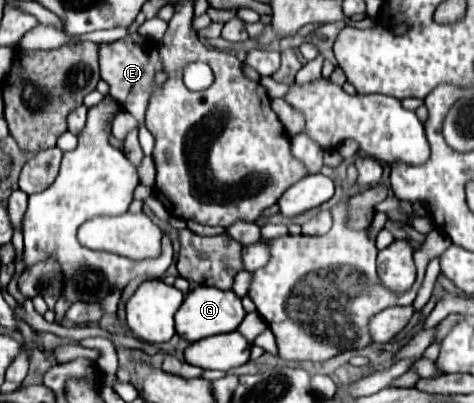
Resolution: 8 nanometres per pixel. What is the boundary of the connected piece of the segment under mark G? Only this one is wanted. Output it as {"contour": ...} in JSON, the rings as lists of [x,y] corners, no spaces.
{"contour":[[[198,285],[196,289],[192,289],[184,303],[180,305],[180,309],[174,315],[176,321],[176,333],[186,339],[188,343],[210,337],[210,335],[218,335],[218,333],[230,333],[234,331],[242,319],[244,319],[246,311],[240,303],[240,297],[232,291],[222,291],[216,287],[208,287],[208,285]]]}

